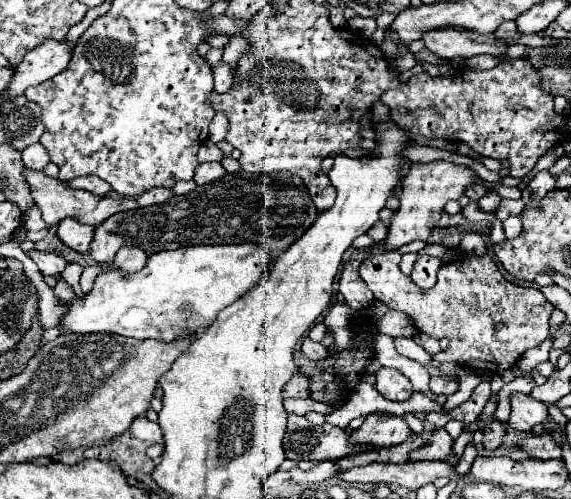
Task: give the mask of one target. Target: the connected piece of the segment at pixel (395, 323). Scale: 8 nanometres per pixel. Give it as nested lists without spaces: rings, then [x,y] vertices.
[[[388,311],[380,321],[378,321],[378,331],[390,337],[412,337],[414,327],[410,325],[410,317],[398,311]]]

